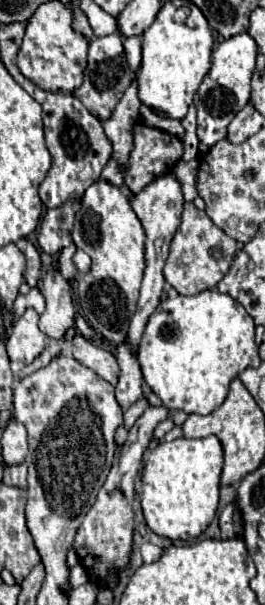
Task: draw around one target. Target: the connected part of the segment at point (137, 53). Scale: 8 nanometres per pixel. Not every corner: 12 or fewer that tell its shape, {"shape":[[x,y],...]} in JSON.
{"shape":[[123,38],[127,66],[137,74],[141,64],[141,38]]}

